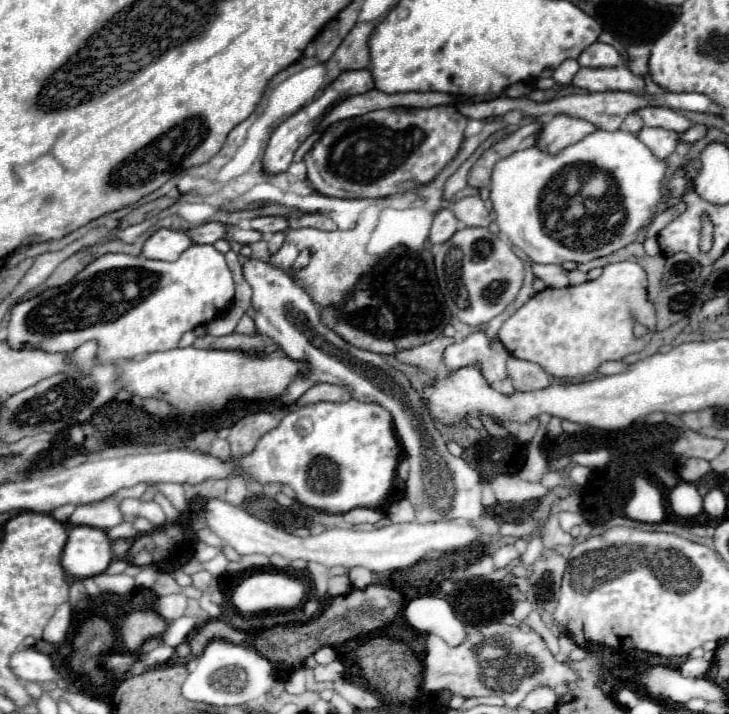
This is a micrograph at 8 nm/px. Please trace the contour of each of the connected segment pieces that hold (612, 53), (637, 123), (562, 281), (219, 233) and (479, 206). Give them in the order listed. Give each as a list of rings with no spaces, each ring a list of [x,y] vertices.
[[[597,41],[587,47],[577,61],[581,67],[617,67],[621,65],[621,55],[615,47]]]
[[[635,113],[627,115],[625,121],[621,123],[621,131],[629,131],[629,133],[633,133],[633,135],[637,135],[637,131],[641,131],[641,127],[643,127],[643,121],[641,121],[639,115],[635,115]]]
[[[531,263],[531,269],[533,269],[535,277],[539,277],[547,283],[547,287],[567,287],[569,285],[567,271],[563,271],[561,265],[535,265],[535,263]]]
[[[205,223],[189,229],[187,235],[193,239],[193,243],[215,243],[217,239],[225,237],[225,229],[223,223]]]
[[[465,197],[453,203],[451,211],[465,227],[487,227],[491,223],[489,211],[481,197]]]

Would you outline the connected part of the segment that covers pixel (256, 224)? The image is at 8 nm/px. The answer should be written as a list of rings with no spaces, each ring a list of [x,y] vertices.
[[[255,217],[255,219],[251,219],[251,229],[259,231],[263,235],[271,235],[277,231],[285,231],[287,219],[285,217]]]

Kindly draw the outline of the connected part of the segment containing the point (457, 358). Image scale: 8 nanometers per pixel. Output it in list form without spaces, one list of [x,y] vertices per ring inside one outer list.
[[[475,331],[459,343],[453,343],[445,349],[445,369],[455,371],[469,363],[479,363],[483,375],[489,383],[501,381],[507,377],[507,359],[509,351],[503,347],[499,337],[489,339],[485,331]]]

